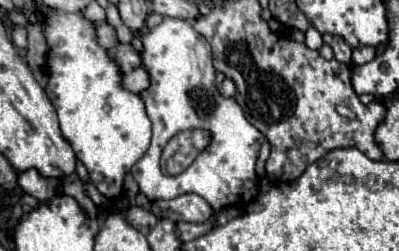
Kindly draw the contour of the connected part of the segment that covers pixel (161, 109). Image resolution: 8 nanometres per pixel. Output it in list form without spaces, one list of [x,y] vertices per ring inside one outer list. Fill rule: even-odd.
[[[163,18],[163,22],[159,26],[155,26],[153,30],[149,30],[147,34],[143,34],[143,46],[145,50],[141,52],[141,60],[143,60],[143,68],[151,74],[151,86],[149,90],[141,92],[145,108],[147,108],[147,116],[153,122],[153,140],[149,150],[145,152],[145,156],[131,168],[131,174],[135,178],[135,182],[139,184],[141,194],[145,194],[151,202],[153,200],[173,200],[181,194],[199,194],[201,198],[205,198],[211,208],[215,212],[219,212],[225,206],[231,204],[239,204],[239,202],[247,202],[257,196],[257,174],[255,174],[255,162],[259,158],[259,148],[265,140],[265,136],[247,122],[247,118],[243,116],[241,106],[237,106],[237,102],[233,102],[233,98],[223,98],[217,90],[215,84],[215,70],[213,70],[213,54],[211,54],[211,46],[209,42],[191,26],[189,20],[181,20],[181,18]],[[191,128],[207,128],[211,130],[211,144],[197,156],[197,160],[193,160],[193,164],[175,176],[167,176],[161,172],[159,168],[159,158],[161,158],[161,150],[165,148],[165,144],[169,142],[169,138],[173,138],[177,132],[181,130],[191,130]]]

